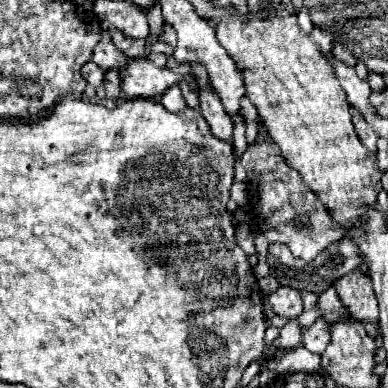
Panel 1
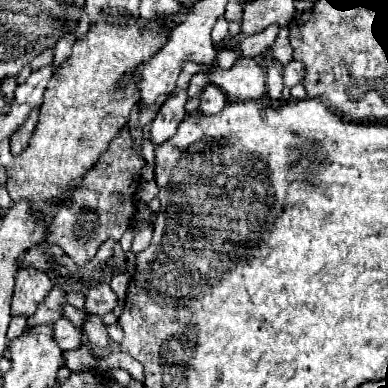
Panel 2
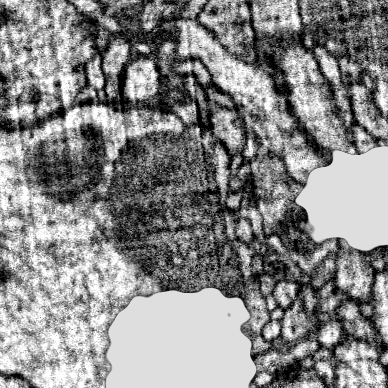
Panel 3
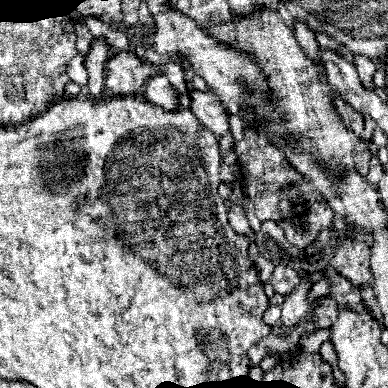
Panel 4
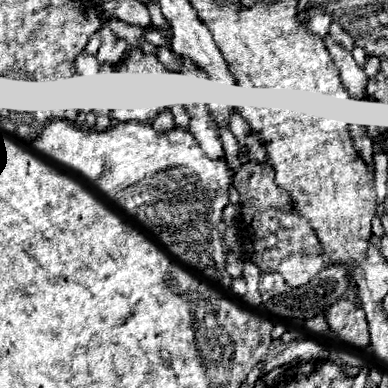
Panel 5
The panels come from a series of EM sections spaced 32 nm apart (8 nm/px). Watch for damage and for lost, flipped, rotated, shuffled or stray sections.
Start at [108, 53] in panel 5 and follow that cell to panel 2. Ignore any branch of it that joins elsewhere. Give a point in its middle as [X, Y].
[281, 52]

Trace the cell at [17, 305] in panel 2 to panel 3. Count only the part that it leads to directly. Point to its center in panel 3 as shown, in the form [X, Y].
[355, 278]

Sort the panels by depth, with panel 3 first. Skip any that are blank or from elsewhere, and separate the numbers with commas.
3, 4, 2, 1, 5

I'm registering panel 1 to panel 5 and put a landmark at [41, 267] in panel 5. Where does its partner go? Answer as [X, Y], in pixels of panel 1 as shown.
[34, 264]

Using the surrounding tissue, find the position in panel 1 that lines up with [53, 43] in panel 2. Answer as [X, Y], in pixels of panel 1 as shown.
[334, 43]

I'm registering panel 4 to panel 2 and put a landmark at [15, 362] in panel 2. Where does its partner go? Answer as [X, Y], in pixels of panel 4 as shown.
[374, 338]

